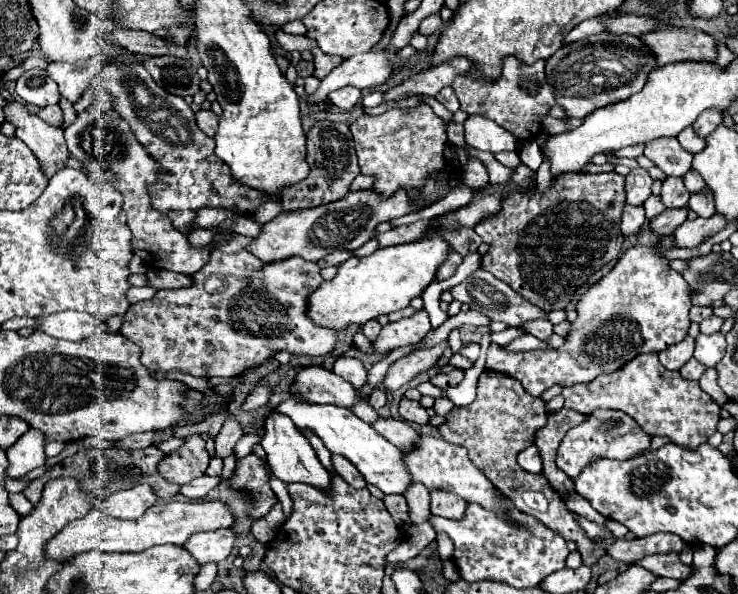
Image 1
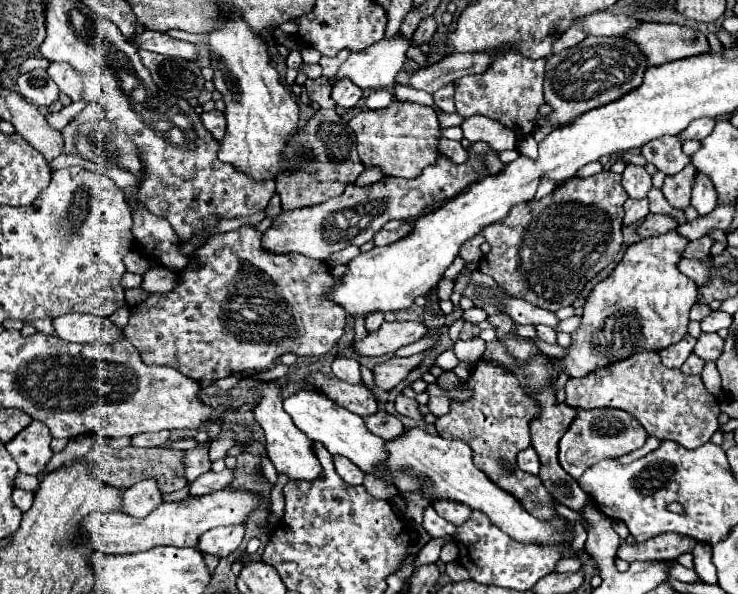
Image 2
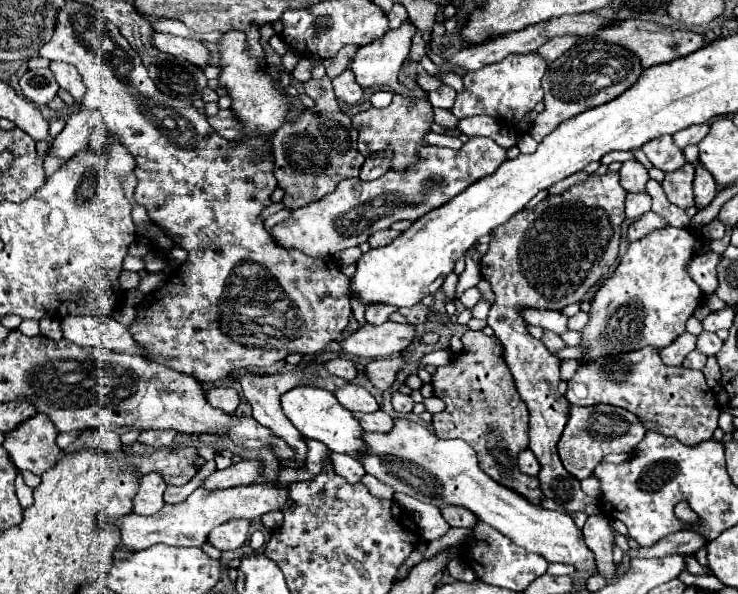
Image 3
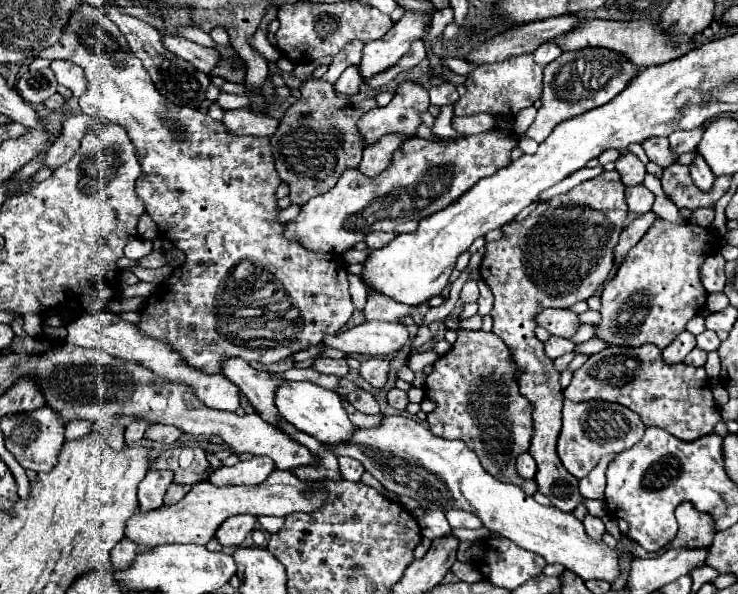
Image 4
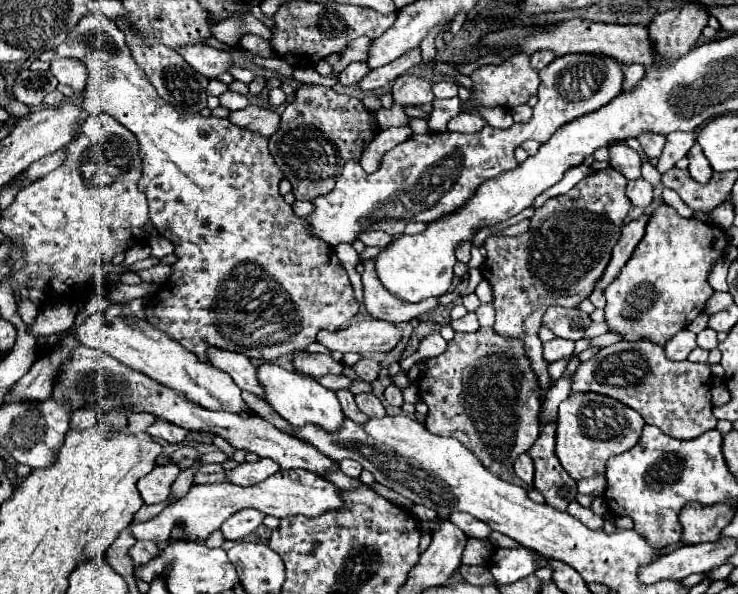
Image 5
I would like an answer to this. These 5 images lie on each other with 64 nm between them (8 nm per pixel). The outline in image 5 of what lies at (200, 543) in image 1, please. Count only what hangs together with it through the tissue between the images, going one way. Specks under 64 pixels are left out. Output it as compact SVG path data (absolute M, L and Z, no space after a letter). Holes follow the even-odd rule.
M246 508L244 512L236 512L236 516L230 516L222 526L222 534L226 540L242 540L250 532L254 532L262 522L264 514L256 512L256 508Z

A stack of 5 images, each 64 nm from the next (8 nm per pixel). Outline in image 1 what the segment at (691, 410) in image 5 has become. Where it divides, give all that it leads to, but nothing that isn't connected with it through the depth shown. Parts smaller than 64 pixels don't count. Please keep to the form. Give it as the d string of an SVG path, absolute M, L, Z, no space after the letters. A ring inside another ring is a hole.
M640 354L608 376L598 376L588 384L566 386L562 388L562 396L566 398L566 408L582 414L592 414L598 408L622 410L650 436L666 436L688 450L696 450L704 444L716 432L720 420L720 406L700 388L700 384L696 380L684 380L680 372L666 370L660 364L658 354Z

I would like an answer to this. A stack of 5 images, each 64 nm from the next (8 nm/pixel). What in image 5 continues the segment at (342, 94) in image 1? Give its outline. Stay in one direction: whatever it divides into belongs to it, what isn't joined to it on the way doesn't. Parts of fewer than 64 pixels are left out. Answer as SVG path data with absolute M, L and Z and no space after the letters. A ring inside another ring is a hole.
M352 62L348 64L348 68L344 68L344 72L340 72L340 84L344 86L354 86L358 84L366 74L370 72L366 62Z

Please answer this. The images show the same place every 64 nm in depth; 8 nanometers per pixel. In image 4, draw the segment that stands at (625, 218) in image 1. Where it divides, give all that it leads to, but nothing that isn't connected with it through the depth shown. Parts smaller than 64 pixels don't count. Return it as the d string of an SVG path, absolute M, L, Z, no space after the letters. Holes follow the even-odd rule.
M636 184L632 188L626 188L626 202L628 202L628 210L644 214L652 210L654 194L644 184Z

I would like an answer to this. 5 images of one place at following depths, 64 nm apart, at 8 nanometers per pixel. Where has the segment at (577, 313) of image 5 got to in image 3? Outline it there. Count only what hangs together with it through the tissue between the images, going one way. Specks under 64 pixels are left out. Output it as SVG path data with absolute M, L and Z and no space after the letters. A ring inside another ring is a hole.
M526 310L524 320L532 326L540 326L544 330L552 330L556 334L568 332L568 316L558 310Z

